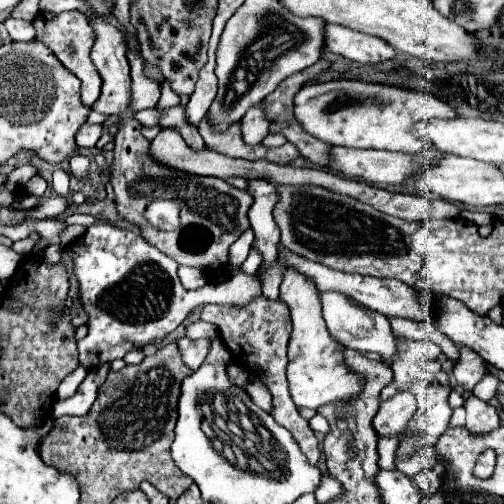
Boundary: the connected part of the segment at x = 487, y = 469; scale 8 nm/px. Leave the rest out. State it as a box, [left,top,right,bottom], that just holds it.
[473,448,496,478]

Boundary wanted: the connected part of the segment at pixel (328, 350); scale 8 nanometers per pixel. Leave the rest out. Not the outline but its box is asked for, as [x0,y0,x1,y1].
[281,272,363,408]

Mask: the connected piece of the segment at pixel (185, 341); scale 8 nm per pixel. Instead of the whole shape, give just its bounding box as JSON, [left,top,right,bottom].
[177,338,211,370]

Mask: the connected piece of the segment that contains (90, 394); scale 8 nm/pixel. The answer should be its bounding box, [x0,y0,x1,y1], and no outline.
[53,364,109,418]

